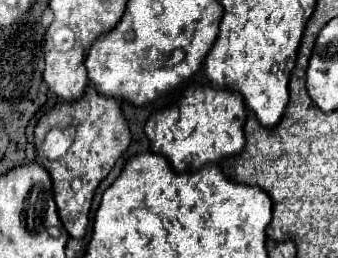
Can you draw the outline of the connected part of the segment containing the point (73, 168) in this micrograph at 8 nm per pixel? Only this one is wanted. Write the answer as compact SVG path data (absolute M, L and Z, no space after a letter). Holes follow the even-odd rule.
M91 86L87 88L85 96L71 104L57 104L47 114L41 116L37 128L35 128L35 148L39 164L45 166L45 170L51 176L53 192L55 192L55 204L59 218L73 238L83 238L89 224L89 210L91 200L95 194L95 188L99 182L109 174L109 170L115 166L115 162L121 158L121 154L127 150L131 142L129 128L125 124L125 118L121 114L119 102L113 98L99 96ZM55 126L75 126L75 140L61 156L59 160L47 160L43 154L39 154L39 144L43 142L45 134Z

